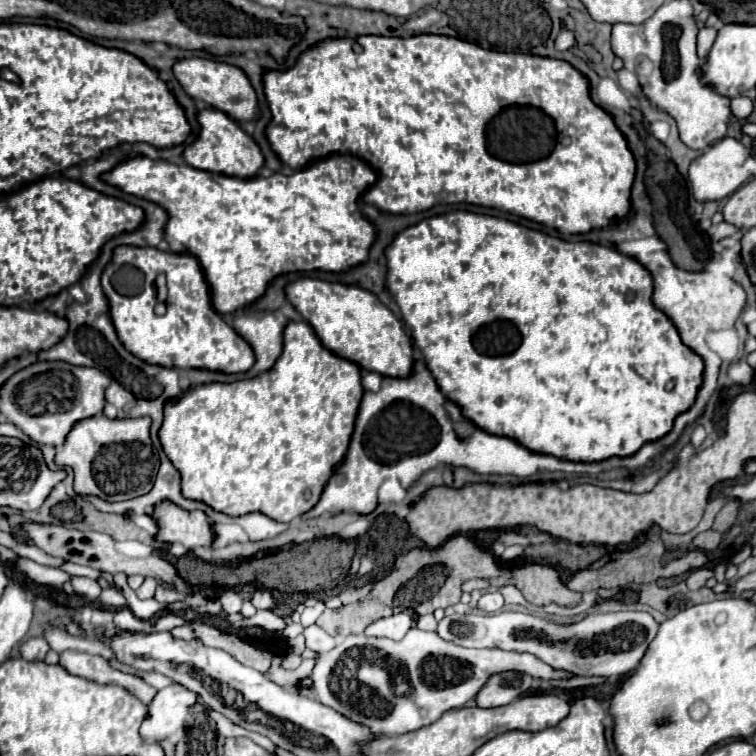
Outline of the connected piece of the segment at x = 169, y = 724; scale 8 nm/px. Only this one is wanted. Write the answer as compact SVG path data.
M169 685L161 689L153 703L149 705L149 719L143 721L141 733L145 741L163 741L171 737L177 729L187 727L193 705L197 703L197 693L181 687Z

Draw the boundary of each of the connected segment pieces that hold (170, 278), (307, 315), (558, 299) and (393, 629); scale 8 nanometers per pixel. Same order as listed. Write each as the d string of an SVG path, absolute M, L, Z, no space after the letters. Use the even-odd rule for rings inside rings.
M119 245L113 249L113 257L101 273L101 287L109 301L109 315L113 327L117 331L119 341L125 345L129 353L147 361L151 365L163 367L179 367L179 369L209 369L209 371L223 371L223 373L243 373L247 371L255 357L251 357L251 347L243 337L235 333L211 307L209 285L203 279L203 271L195 257L183 253L169 253L159 251L155 247L129 247ZM165 273L167 277L167 311L165 315L153 313L153 299L155 299L155 277Z
M303 277L285 285L287 301L313 327L321 345L331 353L357 363L361 369L385 377L411 375L411 339L403 323L371 293L357 285L329 283L323 279Z
M451 211L423 219L395 235L385 249L387 259L387 289L401 309L405 329L413 337L413 343L423 353L425 365L435 377L439 391L461 407L461 413L471 419L479 429L493 435L519 441L523 447L535 453L547 453L567 461L603 461L607 457L633 455L643 443L655 441L671 431L675 417L687 411L697 395L703 377L703 359L681 343L681 337L671 319L651 303L653 281L649 271L617 249L595 243L569 243L557 237L549 237L537 231L527 231L521 225L497 219L491 215L477 215L469 211ZM633 291L635 299L625 301L625 293ZM667 383L673 387L667 389Z
M395 613L391 617L385 617L385 619L379 619L375 623L371 623L367 629L365 629L365 635L373 635L373 637L389 637L389 639L403 639L405 633L411 629L413 625L413 619L405 613Z

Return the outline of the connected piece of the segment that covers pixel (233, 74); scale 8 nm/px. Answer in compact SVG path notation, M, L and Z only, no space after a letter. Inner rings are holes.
M191 57L191 59L177 61L173 65L173 75L181 83L185 93L191 95L195 101L207 103L213 109L219 109L237 121L251 121L257 117L257 95L249 83L249 79L245 77L245 73L239 67L211 61L211 59Z

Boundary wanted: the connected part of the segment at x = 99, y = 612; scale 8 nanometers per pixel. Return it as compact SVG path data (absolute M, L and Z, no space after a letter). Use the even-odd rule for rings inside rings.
M95 609L92 618L92 623L105 627L105 635L107 635L107 637L111 637L113 633L117 633L117 627L114 626L113 622L113 616L113 613L109 610Z

